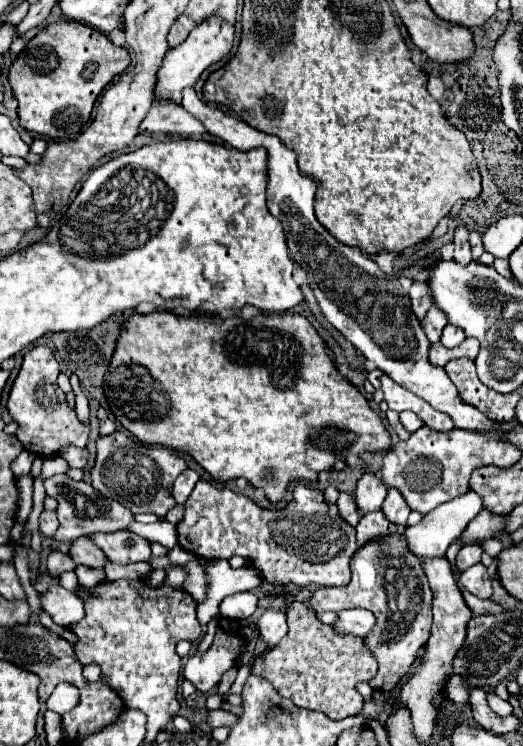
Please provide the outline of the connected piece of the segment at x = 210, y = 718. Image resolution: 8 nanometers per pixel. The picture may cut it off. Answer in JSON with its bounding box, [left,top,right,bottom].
[207,710,237,728]

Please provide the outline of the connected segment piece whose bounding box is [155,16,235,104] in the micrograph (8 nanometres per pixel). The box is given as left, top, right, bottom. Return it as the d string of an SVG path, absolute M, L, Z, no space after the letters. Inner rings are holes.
M207 16L199 26L191 30L187 40L179 44L177 48L171 48L165 58L163 66L157 72L157 86L155 86L155 98L171 98L171 102L179 104L181 90L187 86L193 86L203 70L207 70L211 64L217 64L221 58L225 58L233 46L235 28L233 24L227 24L221 16Z

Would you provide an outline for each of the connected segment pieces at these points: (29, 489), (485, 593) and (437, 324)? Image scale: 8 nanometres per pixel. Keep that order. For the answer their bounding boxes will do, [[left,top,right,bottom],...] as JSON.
[[17,476,33,524],[459,564,491,598],[421,304,447,344]]

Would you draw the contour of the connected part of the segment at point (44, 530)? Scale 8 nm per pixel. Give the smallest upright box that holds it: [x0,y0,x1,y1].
[39,510,59,538]

